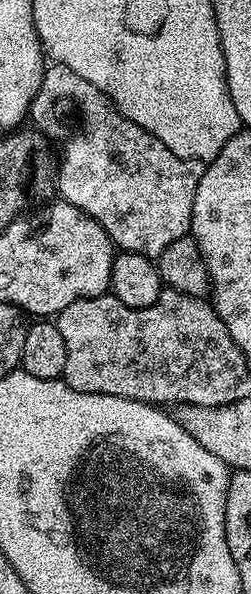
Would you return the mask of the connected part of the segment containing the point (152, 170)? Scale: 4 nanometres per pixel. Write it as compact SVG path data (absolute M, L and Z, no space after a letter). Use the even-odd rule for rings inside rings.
M52 63L45 68L42 87L38 87L38 95L34 95L32 100L30 121L33 121L46 136L53 137L56 141L64 141L64 154L59 154L58 168L54 176L54 182L60 188L59 196L68 204L81 209L87 217L93 217L106 231L106 235L110 235L113 246L117 250L125 253L141 253L147 257L159 259L162 251L166 251L166 247L170 247L170 243L174 243L174 239L189 236L194 215L194 191L198 191L198 183L204 174L205 162L198 159L182 159L178 155L174 155L174 151L170 151L170 147L166 147L166 143L158 143L158 139L154 139L154 135L142 131L142 127L138 127L138 123L130 123L130 119L123 117L108 96L102 91L98 91L98 87L94 87L94 83L86 83L86 79L82 79L82 75L70 71L70 67L65 65Z

